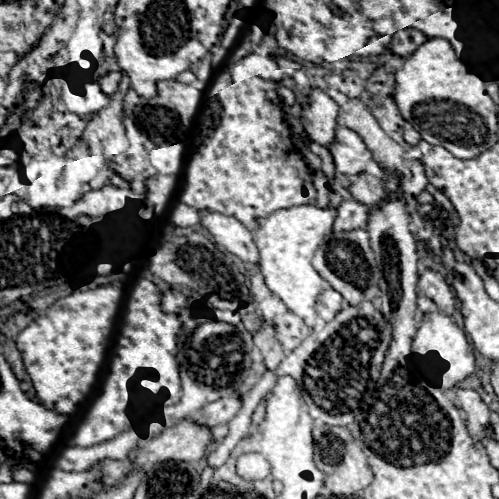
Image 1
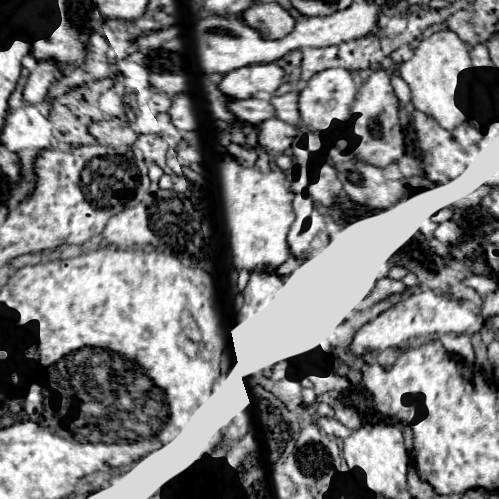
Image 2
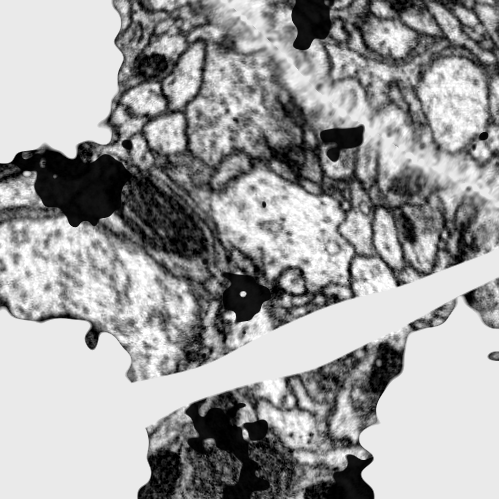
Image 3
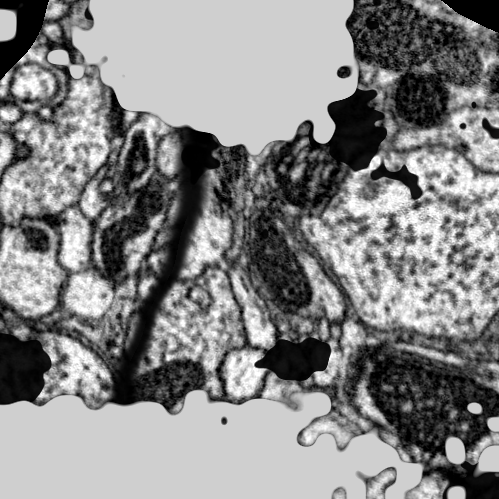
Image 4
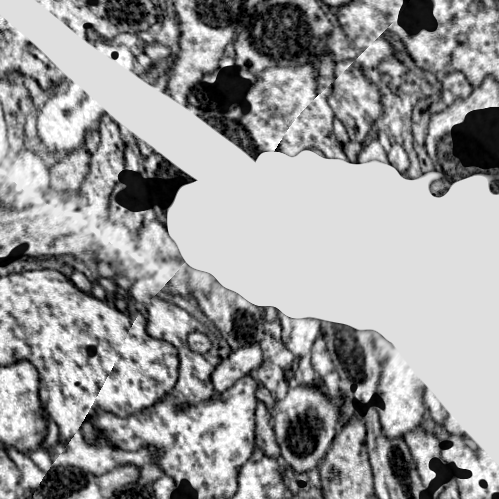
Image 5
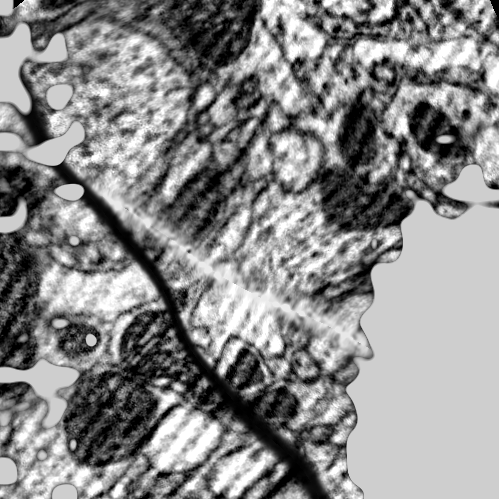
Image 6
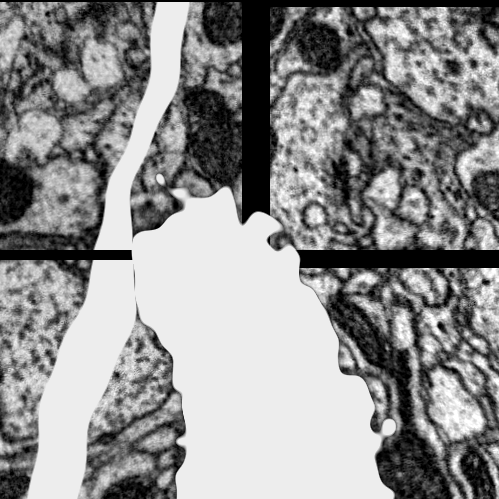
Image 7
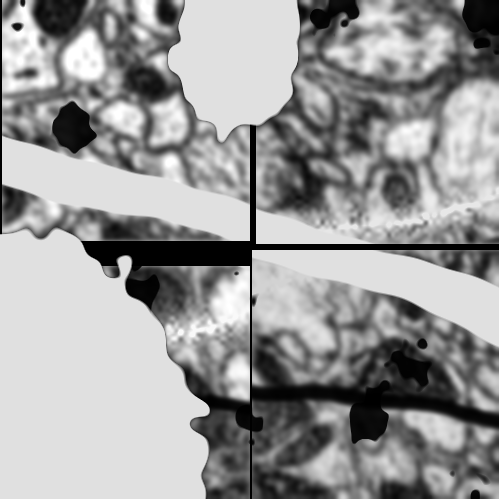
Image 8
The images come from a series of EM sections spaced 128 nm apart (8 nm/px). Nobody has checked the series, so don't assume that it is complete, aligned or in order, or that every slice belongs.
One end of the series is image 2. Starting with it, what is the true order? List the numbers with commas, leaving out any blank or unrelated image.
2, 3, 8, 4, 6, 1, 7, 5

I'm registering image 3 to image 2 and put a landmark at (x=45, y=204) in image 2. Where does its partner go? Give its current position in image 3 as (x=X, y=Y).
(x=3, y=171)

